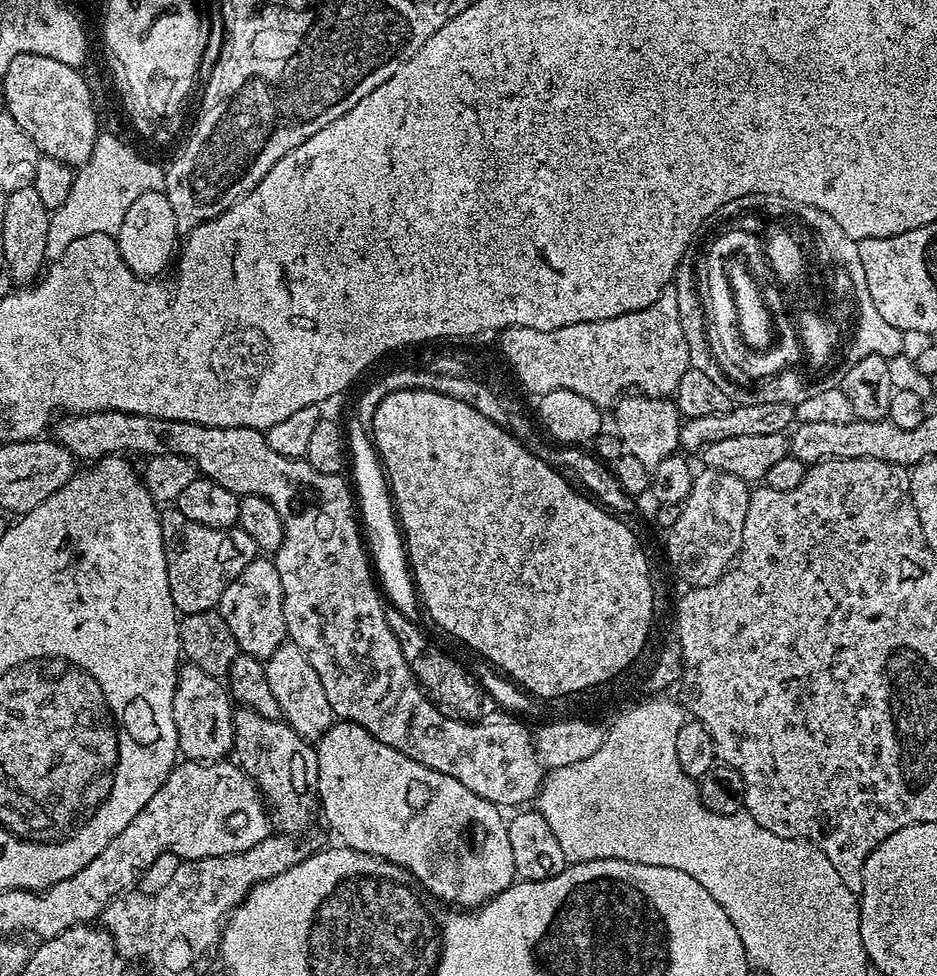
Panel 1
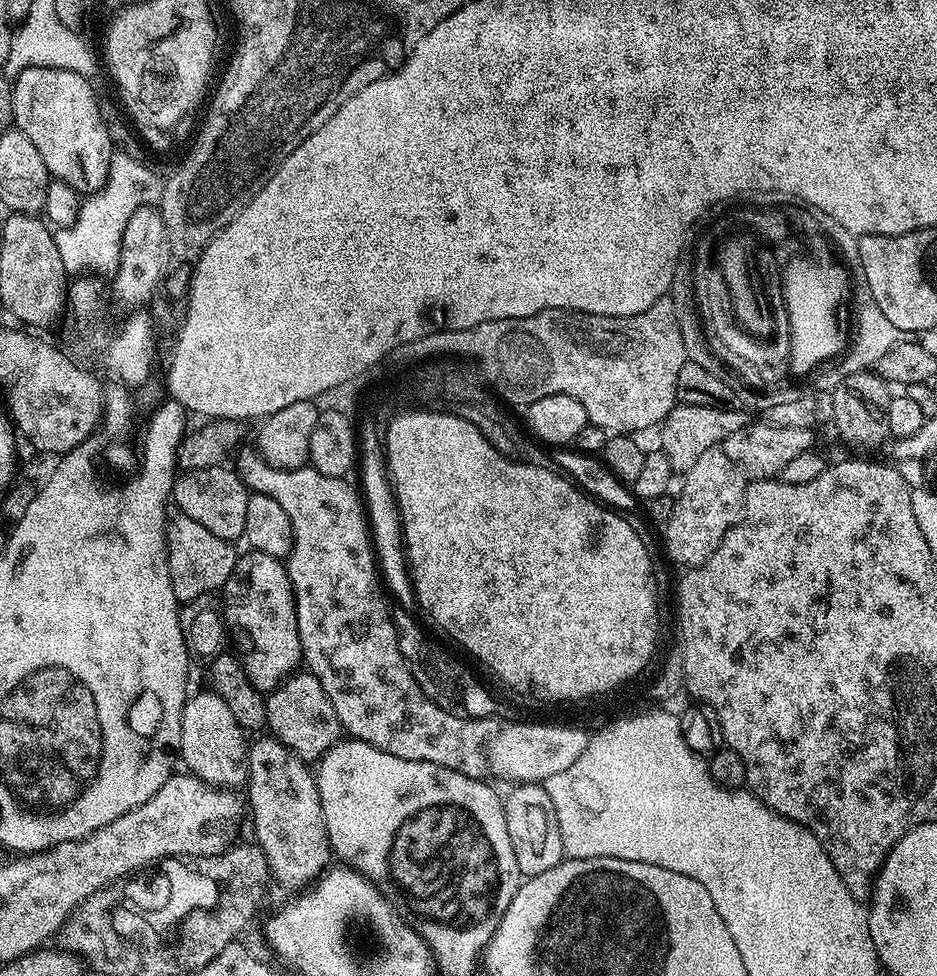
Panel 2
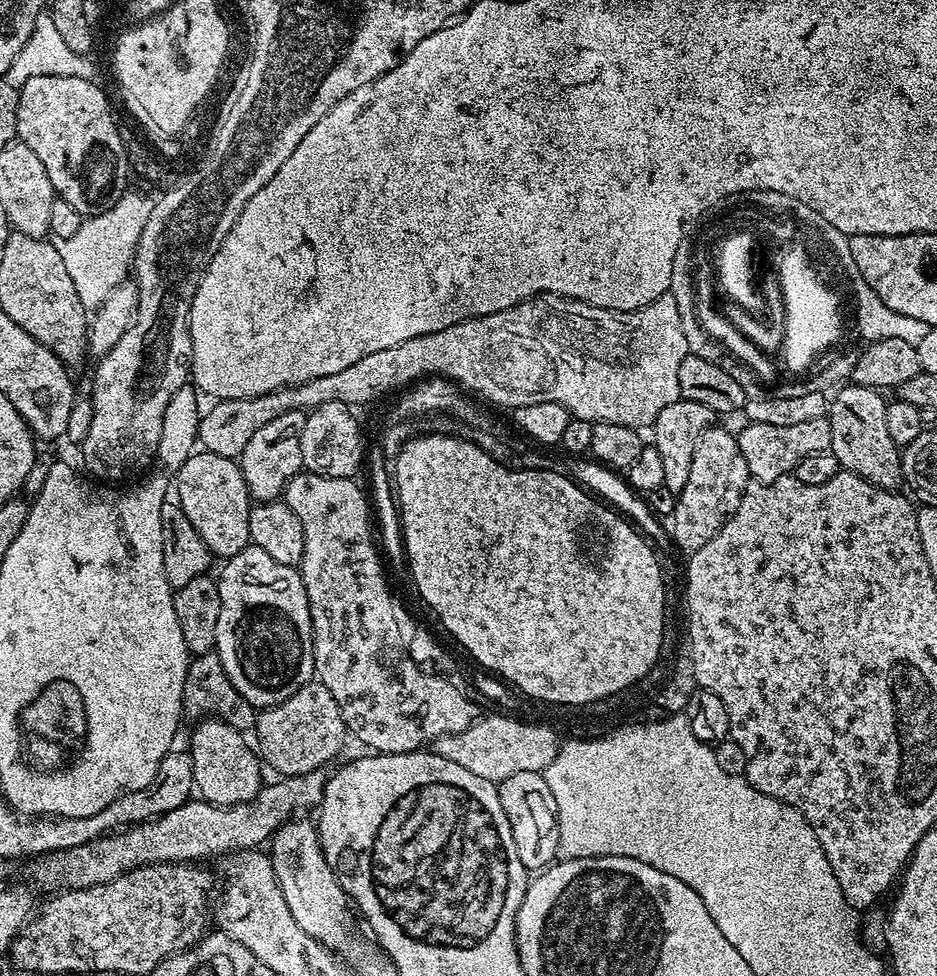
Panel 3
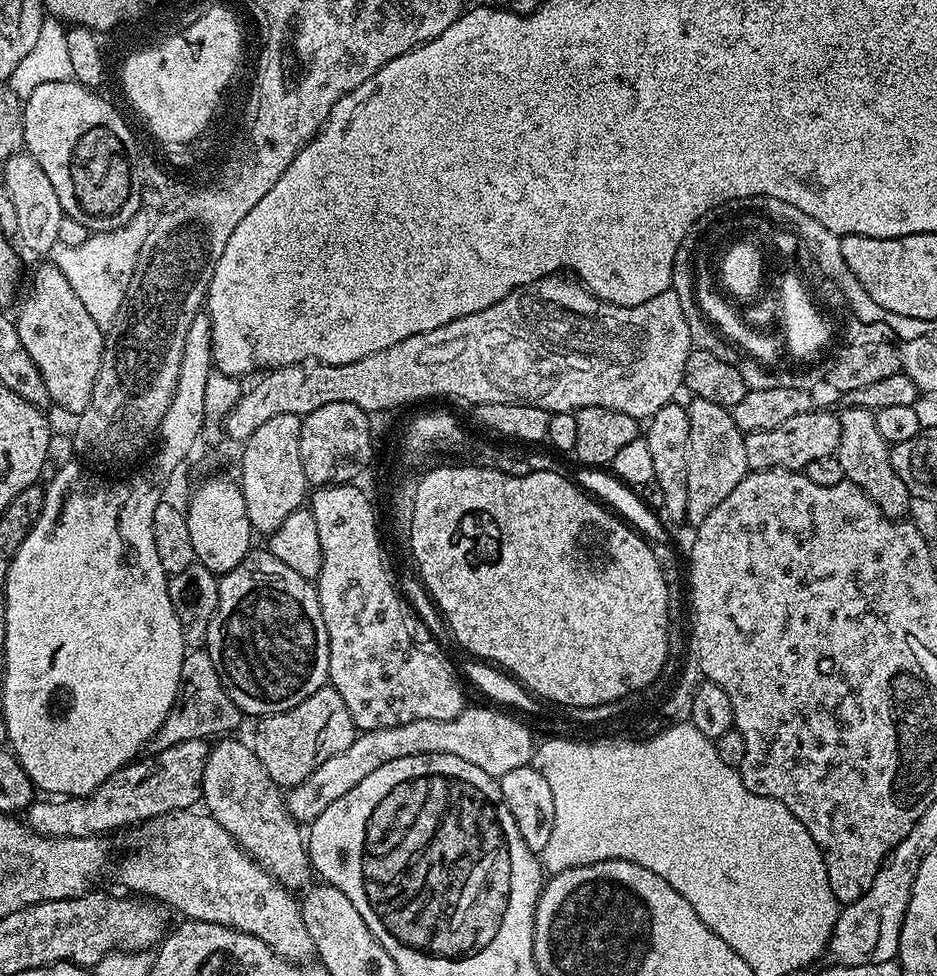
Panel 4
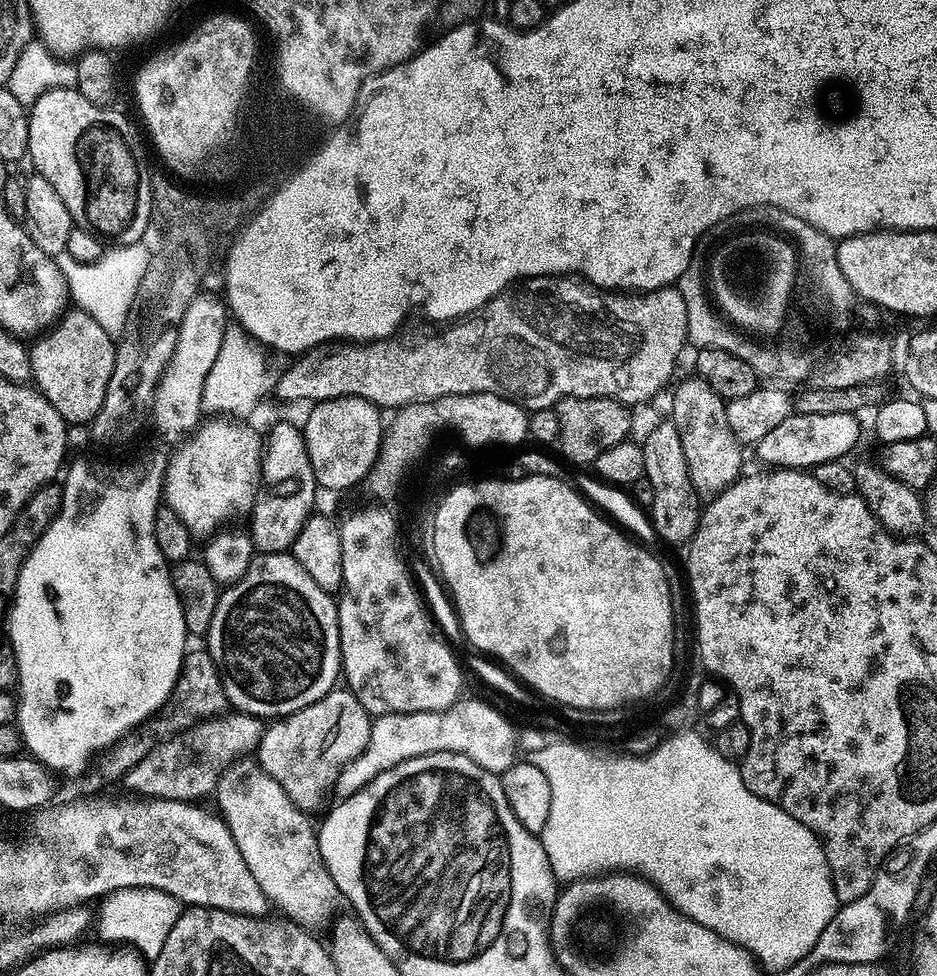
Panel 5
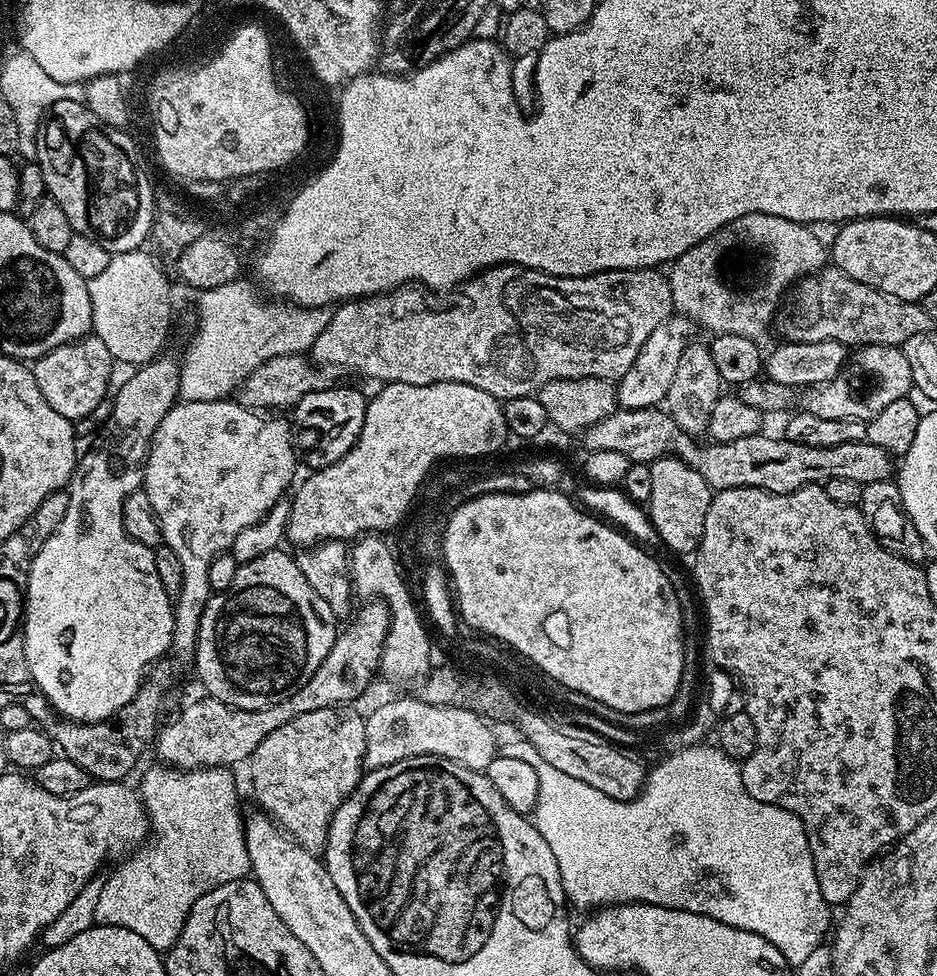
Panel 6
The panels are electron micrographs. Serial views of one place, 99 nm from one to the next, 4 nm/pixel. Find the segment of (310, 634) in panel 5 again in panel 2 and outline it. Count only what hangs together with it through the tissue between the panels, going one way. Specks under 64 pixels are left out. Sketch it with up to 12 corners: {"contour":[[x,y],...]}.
{"contour":[[251,550],[222,589],[227,639],[262,693],[301,667],[287,567]]}

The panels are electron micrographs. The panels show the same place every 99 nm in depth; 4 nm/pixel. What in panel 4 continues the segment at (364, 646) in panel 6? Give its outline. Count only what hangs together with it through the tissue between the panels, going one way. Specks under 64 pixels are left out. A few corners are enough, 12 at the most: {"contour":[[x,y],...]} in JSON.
{"contour":[[208,740],[110,774],[91,796],[36,798],[22,820],[65,840],[201,803]]}

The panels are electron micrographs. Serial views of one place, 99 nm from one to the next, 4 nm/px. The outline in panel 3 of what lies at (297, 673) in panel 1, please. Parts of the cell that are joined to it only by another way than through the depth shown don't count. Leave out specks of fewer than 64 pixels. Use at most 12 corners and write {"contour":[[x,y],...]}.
{"contour":[[313,682],[257,715],[281,777],[323,769],[344,744],[334,694]]}

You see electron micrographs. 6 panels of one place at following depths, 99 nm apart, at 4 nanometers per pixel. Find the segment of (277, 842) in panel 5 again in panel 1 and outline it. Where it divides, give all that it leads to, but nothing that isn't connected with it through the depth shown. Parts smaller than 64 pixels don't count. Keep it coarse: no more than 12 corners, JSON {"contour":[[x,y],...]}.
{"contour":[[206,670],[176,676],[174,726],[188,762],[232,752],[234,701]]}

